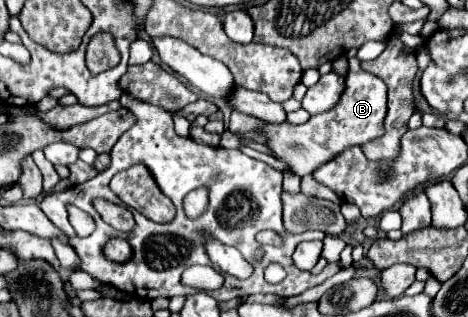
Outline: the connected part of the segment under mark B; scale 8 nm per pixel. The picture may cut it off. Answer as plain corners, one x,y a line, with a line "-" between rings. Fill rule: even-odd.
349,58
347,88
345,88
339,104
333,110
311,116
309,122
303,126
291,126
289,122
265,124
261,120
255,120
247,114
233,110
233,114
229,118
229,130
231,132
249,132
249,130
255,130
257,126
263,128
263,134
267,136
267,146
277,154
277,158
287,162
295,174
305,176
305,174
311,174
317,166
335,158
345,148
363,146
365,142
381,136
385,114
387,114
387,86
385,86
385,82
381,78
365,72
361,68
359,58

